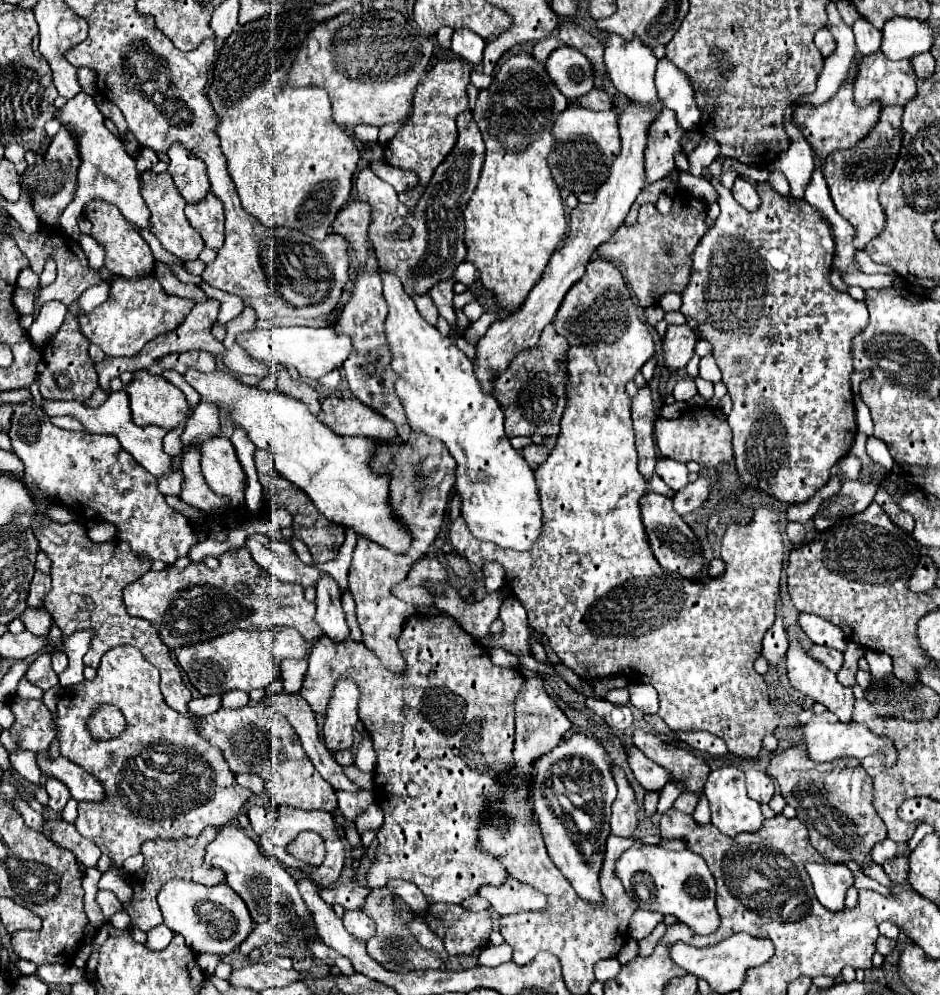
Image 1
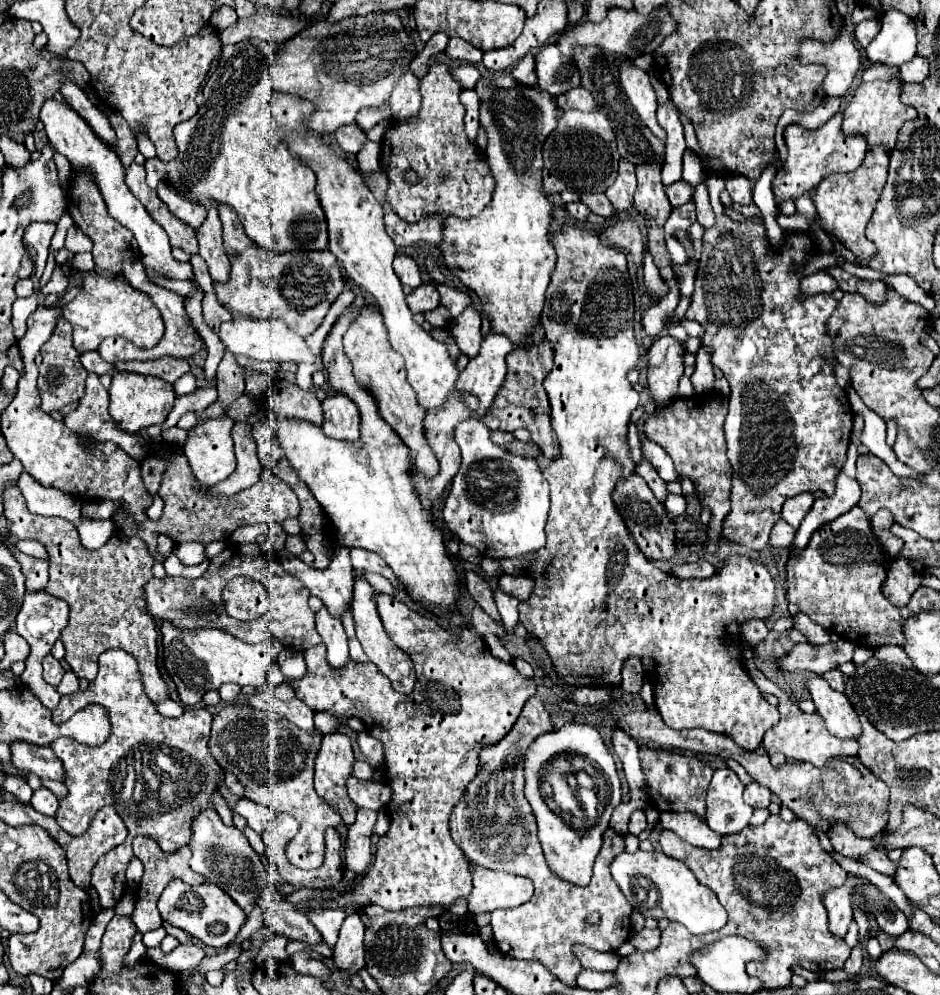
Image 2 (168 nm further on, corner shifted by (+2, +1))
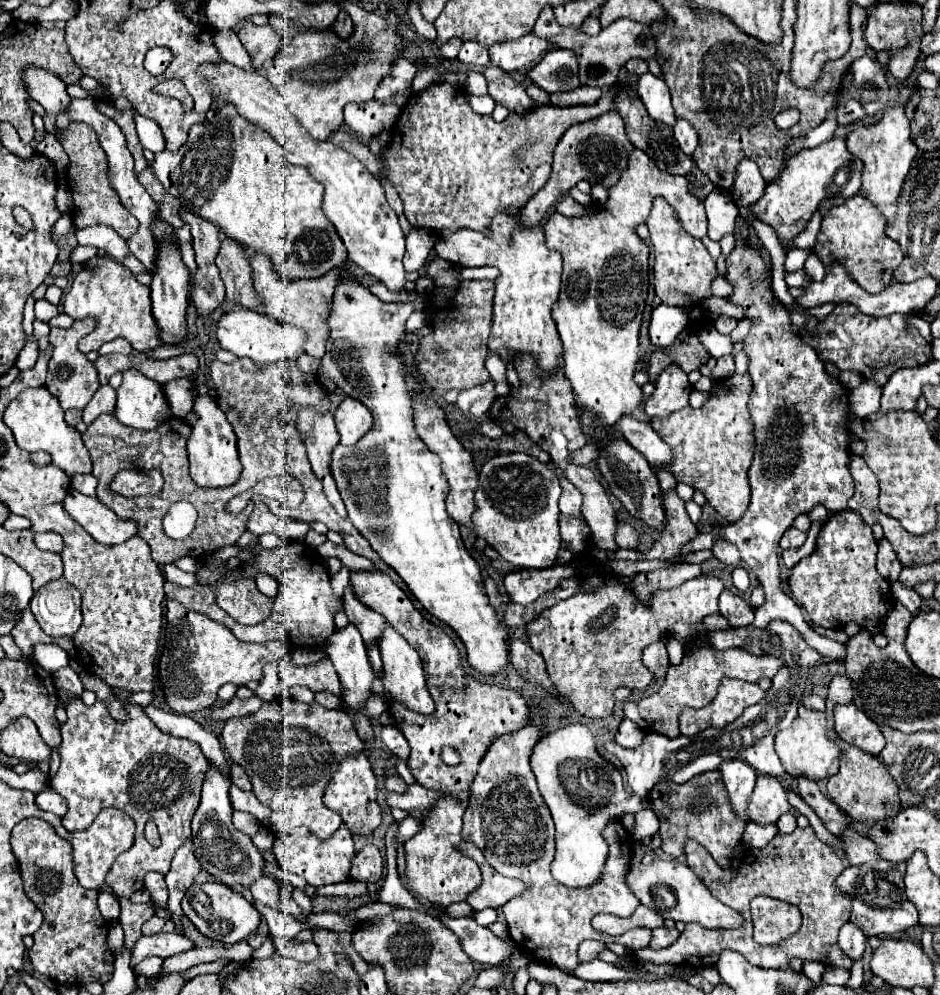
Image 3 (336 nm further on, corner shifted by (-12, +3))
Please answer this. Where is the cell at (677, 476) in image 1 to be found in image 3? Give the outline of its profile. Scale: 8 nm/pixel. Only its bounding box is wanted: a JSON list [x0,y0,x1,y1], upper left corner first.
[620,415,672,465]

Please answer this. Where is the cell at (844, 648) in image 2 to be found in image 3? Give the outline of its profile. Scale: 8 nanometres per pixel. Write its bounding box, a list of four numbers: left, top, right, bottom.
[624,647,782,737]

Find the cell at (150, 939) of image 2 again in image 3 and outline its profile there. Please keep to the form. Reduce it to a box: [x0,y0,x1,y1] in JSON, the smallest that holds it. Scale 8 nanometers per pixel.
[132,931,194,969]

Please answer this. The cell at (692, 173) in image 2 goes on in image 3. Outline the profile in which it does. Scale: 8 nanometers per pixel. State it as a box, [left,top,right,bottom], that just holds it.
[650,305,686,347]

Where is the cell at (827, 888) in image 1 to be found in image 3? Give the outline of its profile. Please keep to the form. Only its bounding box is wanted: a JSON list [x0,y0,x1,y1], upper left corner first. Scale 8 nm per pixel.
[838,923,866,961]

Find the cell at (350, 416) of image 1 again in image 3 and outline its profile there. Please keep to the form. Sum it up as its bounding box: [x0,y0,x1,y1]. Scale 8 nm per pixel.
[334,397,372,445]

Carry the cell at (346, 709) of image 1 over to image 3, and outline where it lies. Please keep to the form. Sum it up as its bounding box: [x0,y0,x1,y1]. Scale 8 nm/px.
[324,753,382,835]

